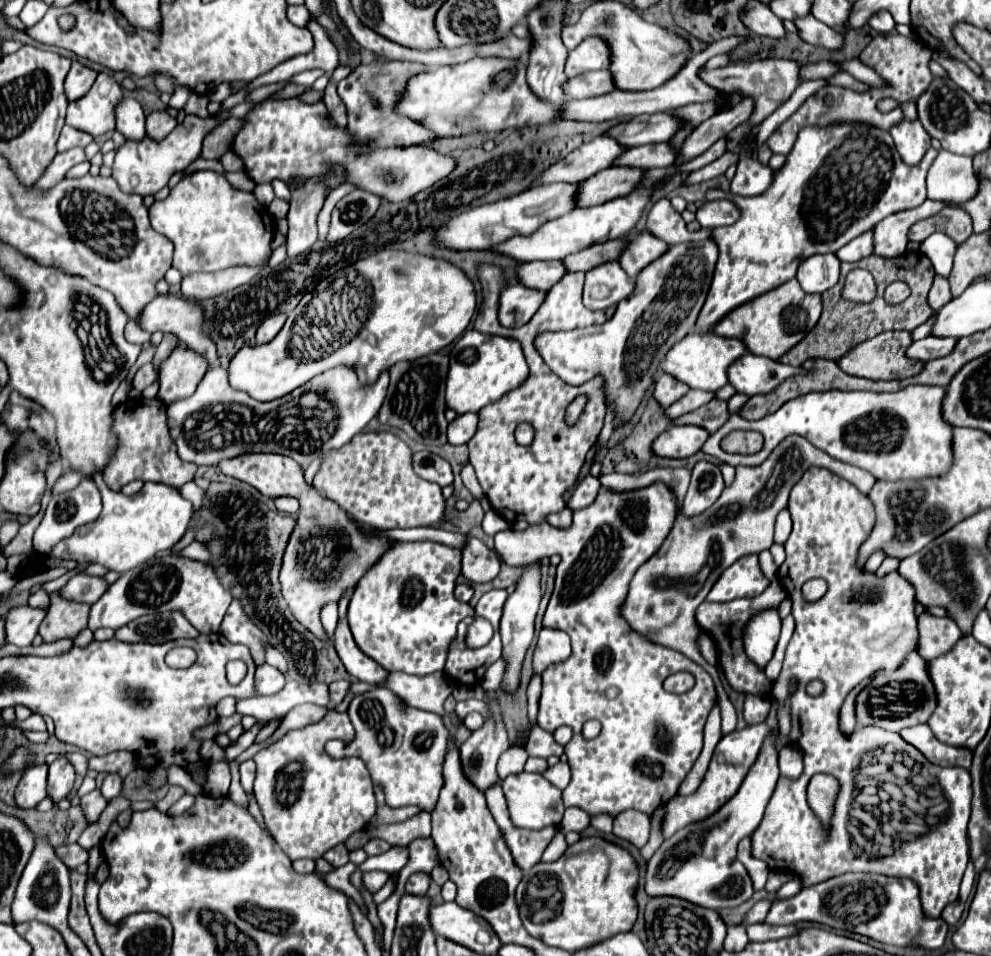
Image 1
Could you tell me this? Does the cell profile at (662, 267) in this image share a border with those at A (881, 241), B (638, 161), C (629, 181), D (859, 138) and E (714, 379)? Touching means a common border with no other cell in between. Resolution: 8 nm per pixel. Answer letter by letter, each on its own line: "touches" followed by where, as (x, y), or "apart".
A: apart
B: apart
C: apart
D: touches (710, 282)
E: touches (672, 346)

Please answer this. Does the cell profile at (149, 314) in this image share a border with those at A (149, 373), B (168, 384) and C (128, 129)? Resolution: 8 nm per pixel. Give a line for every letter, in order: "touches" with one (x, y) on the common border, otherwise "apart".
A: apart
B: touches (198, 351)
C: apart

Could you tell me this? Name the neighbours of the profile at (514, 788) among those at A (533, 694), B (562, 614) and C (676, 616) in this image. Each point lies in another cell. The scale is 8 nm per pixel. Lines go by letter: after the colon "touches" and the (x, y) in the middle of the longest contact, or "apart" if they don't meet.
A: apart
B: touches (562, 799)
C: apart

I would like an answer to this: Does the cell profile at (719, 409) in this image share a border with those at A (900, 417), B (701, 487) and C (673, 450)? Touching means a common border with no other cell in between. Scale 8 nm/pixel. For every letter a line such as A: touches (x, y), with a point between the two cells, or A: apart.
A: touches (725, 421)
B: apart
C: touches (692, 424)

